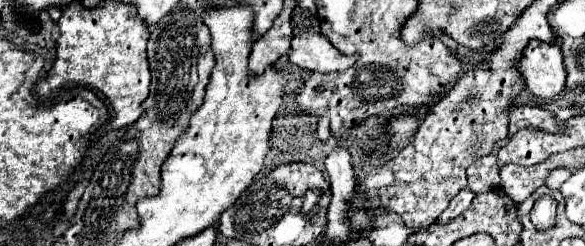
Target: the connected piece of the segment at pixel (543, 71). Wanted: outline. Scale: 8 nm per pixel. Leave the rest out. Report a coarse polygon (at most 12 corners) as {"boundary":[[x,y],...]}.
{"boundary":[[537,40],[523,50],[521,70],[531,94],[555,98],[567,72],[561,48]]}

